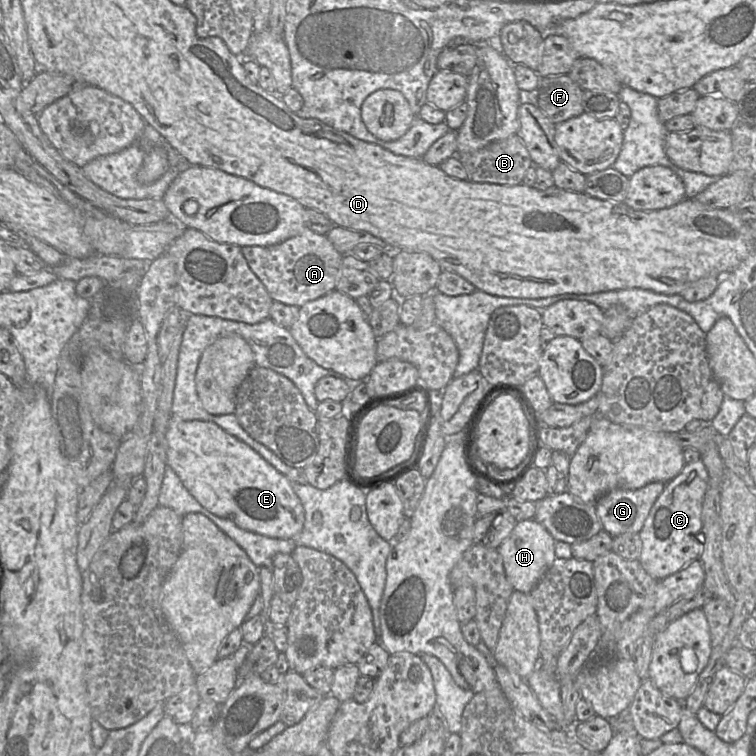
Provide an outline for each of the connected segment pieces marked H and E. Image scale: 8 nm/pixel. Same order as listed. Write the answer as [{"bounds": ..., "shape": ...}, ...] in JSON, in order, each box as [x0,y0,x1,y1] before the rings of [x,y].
[{"bounds":[498,519,556,594],"shape":[[[535,519],[517,522],[510,535],[498,547],[506,577],[514,590],[529,594],[552,566],[556,540]]]},{"bounds":[165,415,305,540],"shape":[[[172,415],[168,424],[165,438],[166,465],[170,466],[175,471],[188,492],[206,510],[218,517],[233,521],[238,527],[244,530],[248,530],[271,538],[292,540],[302,531],[305,519],[305,512],[299,497],[296,495],[292,488],[291,482],[286,478],[285,475],[280,473],[274,466],[267,462],[260,454],[258,454],[246,443],[227,433],[225,430],[223,430],[221,427],[213,422],[201,420],[185,421],[179,419],[178,417],[173,417]]]}]

